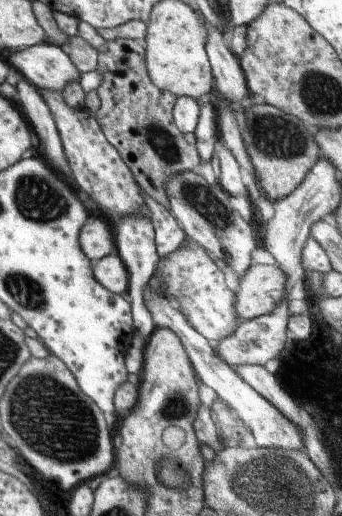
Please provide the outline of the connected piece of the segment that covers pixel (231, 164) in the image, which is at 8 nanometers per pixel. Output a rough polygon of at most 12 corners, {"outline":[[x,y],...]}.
{"outline":[[218,140],[214,156],[219,160],[217,183],[232,197],[249,194],[241,182],[240,166]]}

